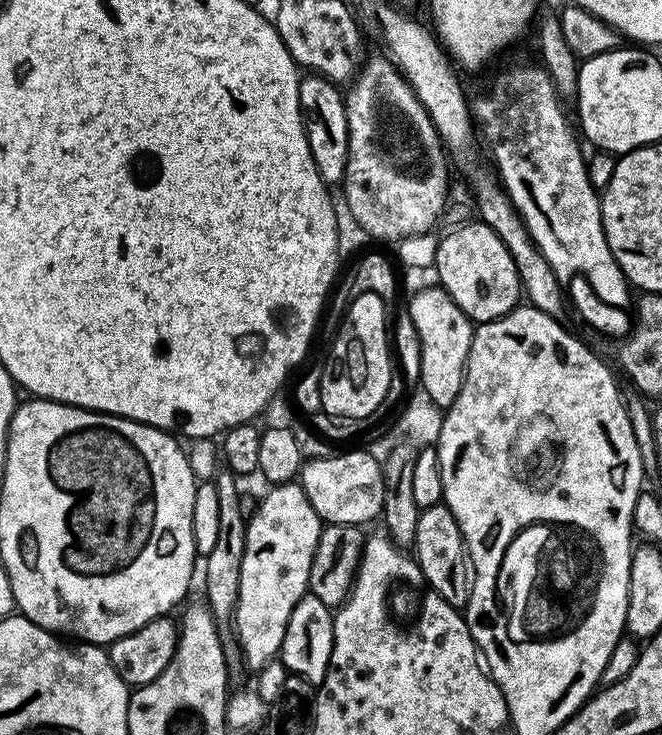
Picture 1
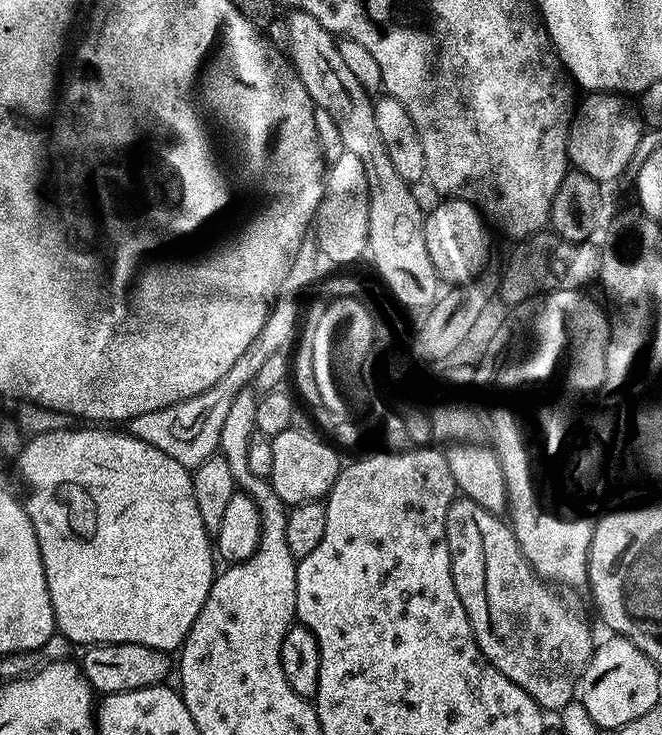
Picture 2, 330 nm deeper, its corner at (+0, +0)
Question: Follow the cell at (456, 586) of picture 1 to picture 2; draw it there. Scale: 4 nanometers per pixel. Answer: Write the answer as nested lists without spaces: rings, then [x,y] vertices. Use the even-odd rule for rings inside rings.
[[[457,495],[446,510],[446,542],[450,550],[450,566],[458,598],[468,615],[472,633],[481,654],[510,682],[514,682],[541,709],[562,709],[578,692],[580,675],[594,651],[594,639],[588,620],[559,596],[557,589],[543,580],[522,554],[516,536],[495,512],[478,506],[468,496]]]

